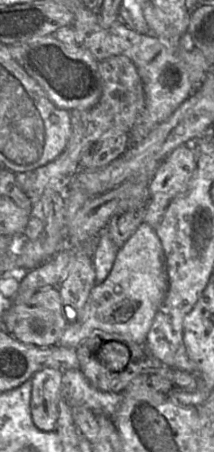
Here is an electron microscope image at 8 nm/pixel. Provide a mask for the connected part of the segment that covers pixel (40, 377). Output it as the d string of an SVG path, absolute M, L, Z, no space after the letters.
M47 367L32 377L31 414L34 424L42 431L56 430L59 403L63 399L63 372Z

